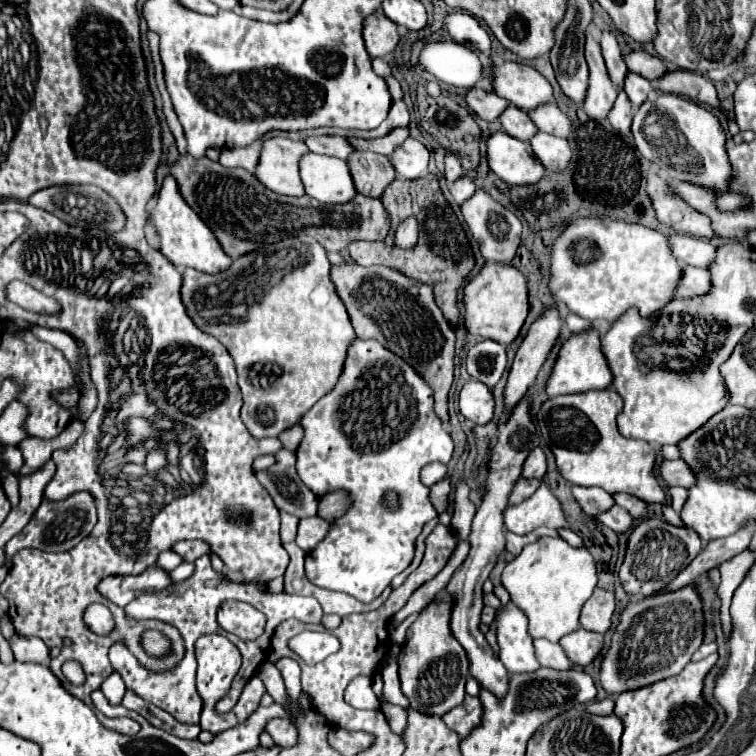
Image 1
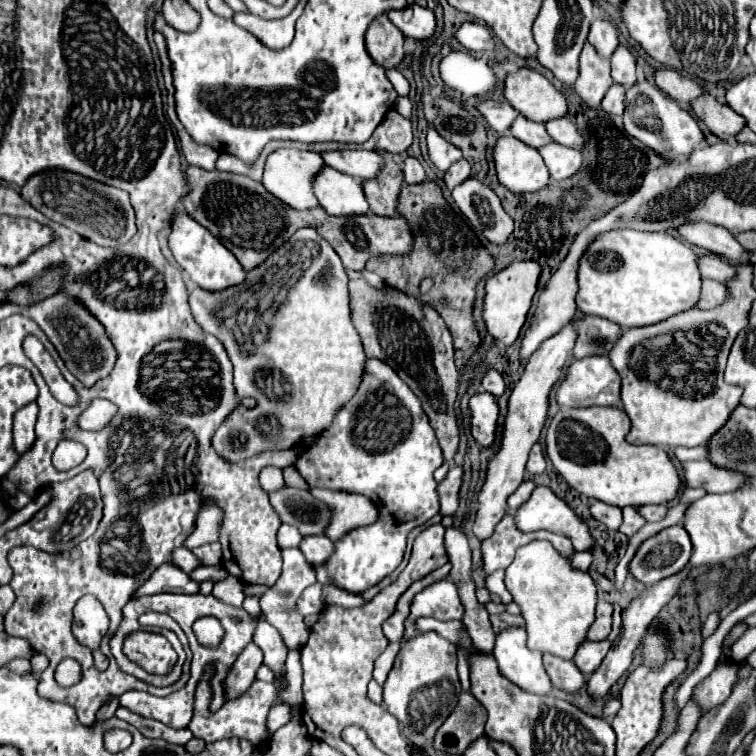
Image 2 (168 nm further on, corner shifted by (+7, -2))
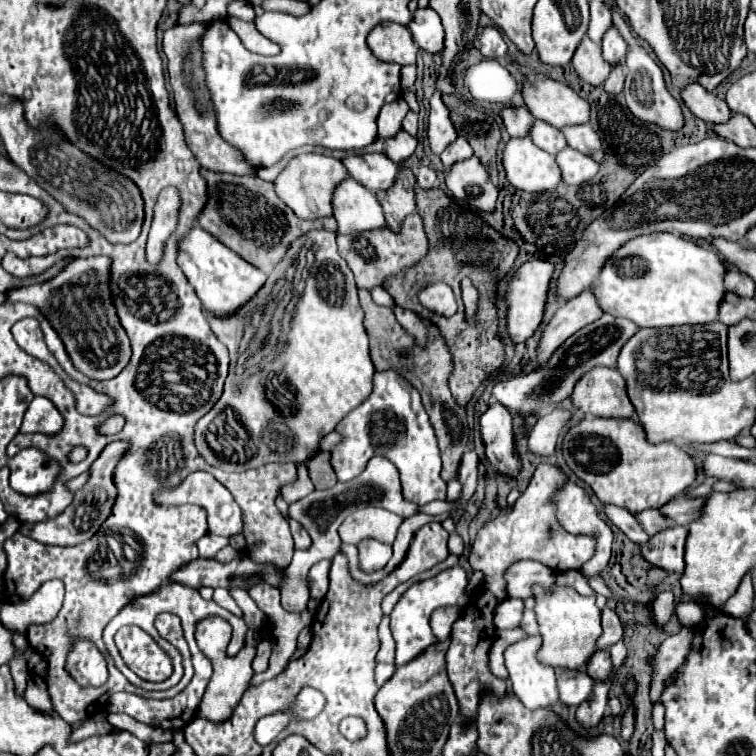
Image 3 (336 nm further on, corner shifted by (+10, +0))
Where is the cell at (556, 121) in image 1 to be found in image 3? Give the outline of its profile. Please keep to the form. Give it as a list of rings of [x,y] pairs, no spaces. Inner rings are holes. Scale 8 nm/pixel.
[[[587,123],[585,125],[567,125],[567,127],[561,127],[561,133],[567,139],[569,147],[573,147],[589,157],[597,155],[597,157],[593,157],[597,161],[603,159],[603,153],[605,153],[603,143],[591,125],[587,125]]]

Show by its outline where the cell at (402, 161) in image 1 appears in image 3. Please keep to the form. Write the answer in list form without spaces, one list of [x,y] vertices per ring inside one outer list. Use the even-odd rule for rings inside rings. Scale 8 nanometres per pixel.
[[[419,167],[417,173],[415,173],[415,179],[417,179],[417,185],[421,189],[429,189],[429,187],[437,187],[439,185],[439,179],[437,179],[437,173],[429,167]]]

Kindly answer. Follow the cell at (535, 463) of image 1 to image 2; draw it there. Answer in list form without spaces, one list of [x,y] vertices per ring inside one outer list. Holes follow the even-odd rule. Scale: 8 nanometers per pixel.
[[[536,443],[532,447],[532,451],[530,451],[530,459],[528,459],[526,471],[528,473],[544,473],[546,471],[546,457],[544,457],[544,451],[542,451],[540,443]]]

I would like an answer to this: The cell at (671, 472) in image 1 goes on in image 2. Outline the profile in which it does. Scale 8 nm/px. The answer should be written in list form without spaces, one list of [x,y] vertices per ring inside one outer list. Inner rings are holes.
[[[712,461],[684,463],[684,479],[688,487],[704,487],[708,493],[728,493],[748,483],[748,477],[744,477],[744,473],[720,469],[712,465]]]

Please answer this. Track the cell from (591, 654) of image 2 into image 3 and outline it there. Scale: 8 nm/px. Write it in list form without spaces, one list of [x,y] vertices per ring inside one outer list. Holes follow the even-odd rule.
[[[595,651],[587,665],[585,665],[585,671],[591,679],[595,681],[601,681],[601,679],[607,679],[613,671],[613,663],[611,663],[611,657],[609,657],[609,651]]]

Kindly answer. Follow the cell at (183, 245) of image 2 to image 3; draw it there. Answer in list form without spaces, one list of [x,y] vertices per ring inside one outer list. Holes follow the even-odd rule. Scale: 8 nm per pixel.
[[[197,225],[179,241],[177,251],[179,251],[177,265],[181,267],[181,271],[193,285],[203,307],[217,317],[225,317],[225,315],[237,311],[243,303],[247,303],[259,291],[259,287],[267,279],[265,273],[257,271],[251,263],[247,263],[245,259],[235,255],[235,251],[225,247],[211,233],[203,231]]]

